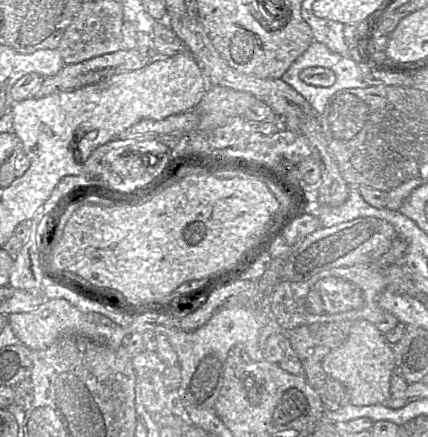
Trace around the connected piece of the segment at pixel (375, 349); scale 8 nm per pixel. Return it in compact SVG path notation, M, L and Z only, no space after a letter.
M356 320L345 341L323 359L324 371L342 383L347 402L356 406L384 404L390 398L390 379L395 371L395 359L390 345L372 323Z

